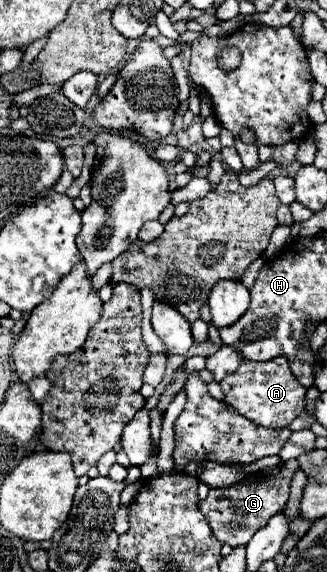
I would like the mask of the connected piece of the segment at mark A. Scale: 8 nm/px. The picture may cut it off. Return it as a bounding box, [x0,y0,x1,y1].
[219,358,305,426]

